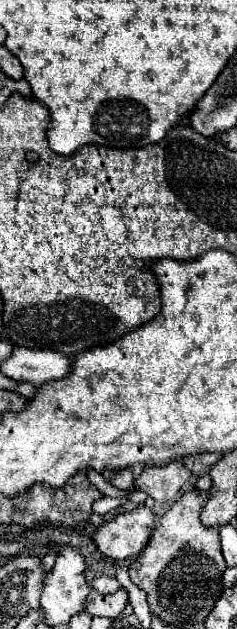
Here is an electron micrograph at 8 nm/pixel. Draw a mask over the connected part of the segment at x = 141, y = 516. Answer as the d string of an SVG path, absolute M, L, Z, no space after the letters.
M139 505L137 509L115 515L111 521L103 523L93 539L105 557L127 559L143 553L153 529L153 511L145 505Z

